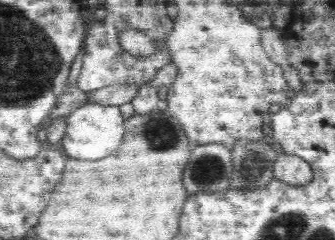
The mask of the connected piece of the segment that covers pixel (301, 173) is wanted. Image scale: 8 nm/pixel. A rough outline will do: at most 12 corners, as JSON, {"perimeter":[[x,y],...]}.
{"perimeter":[[279,153],[273,177],[291,186],[312,181],[303,158]]}

